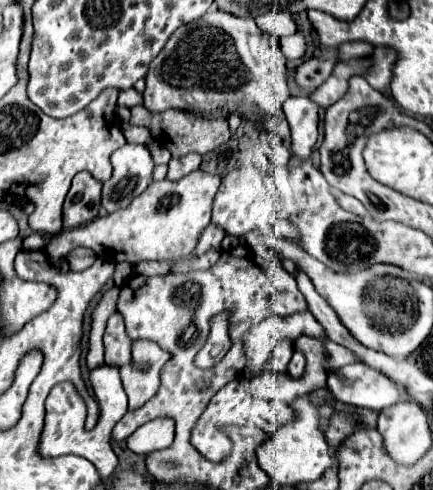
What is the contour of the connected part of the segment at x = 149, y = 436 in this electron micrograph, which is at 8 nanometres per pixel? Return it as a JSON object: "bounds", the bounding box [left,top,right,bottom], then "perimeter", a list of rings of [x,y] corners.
{"bounds":[126,418,174,454],"perimeter":[[[156,418],[142,424],[132,436],[126,439],[127,447],[136,454],[150,454],[162,450],[174,442],[174,420]]]}

